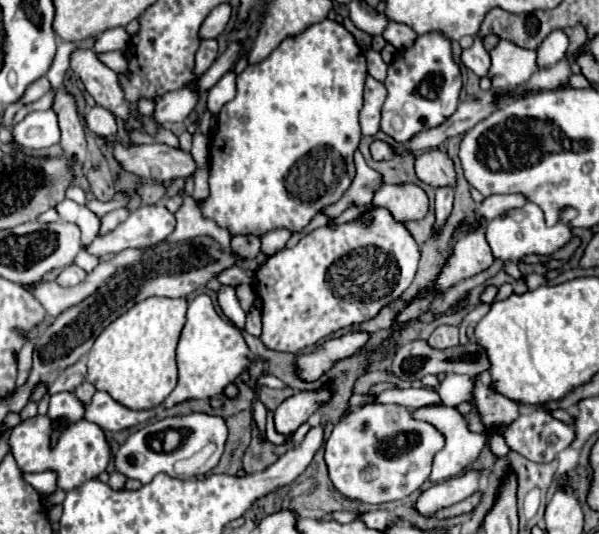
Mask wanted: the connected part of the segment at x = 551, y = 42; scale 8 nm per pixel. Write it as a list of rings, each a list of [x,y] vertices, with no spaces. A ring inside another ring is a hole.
[[[561,30],[551,32],[537,48],[537,68],[541,70],[541,68],[551,68],[553,64],[557,64],[557,60],[565,56],[567,46],[569,46],[569,40]]]

